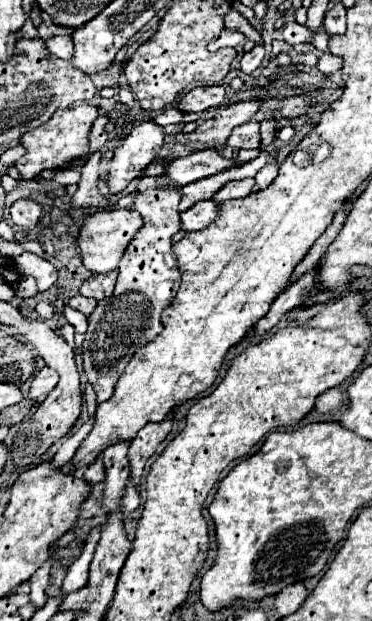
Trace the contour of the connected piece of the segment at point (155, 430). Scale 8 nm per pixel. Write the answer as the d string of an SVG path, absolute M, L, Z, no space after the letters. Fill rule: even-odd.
M171 416L163 424L147 424L143 430L139 430L139 436L129 444L131 482L135 484L135 488L139 488L139 484L141 484L141 474L143 474L145 462L155 454L157 446L167 438L171 428L173 428Z

